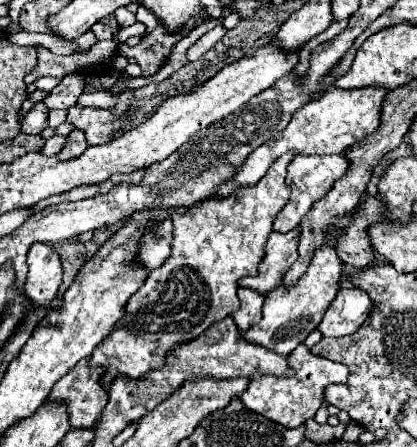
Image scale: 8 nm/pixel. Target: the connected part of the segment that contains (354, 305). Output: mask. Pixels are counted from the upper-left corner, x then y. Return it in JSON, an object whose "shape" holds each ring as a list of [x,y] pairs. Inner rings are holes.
{"shape":[[[340,289],[332,305],[328,307],[322,323],[318,325],[324,337],[344,337],[358,331],[358,327],[370,315],[372,301],[368,293],[360,289]]]}

